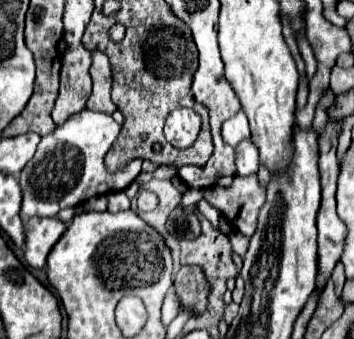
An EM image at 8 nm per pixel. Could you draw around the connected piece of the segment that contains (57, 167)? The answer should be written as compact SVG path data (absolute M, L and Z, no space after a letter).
M83 109L81 113L69 117L53 133L43 137L35 157L25 165L25 169L19 175L19 183L21 183L21 189L23 189L21 217L55 217L65 207L75 207L75 205L85 203L91 197L99 197L99 195L105 195L105 193L127 189L135 181L135 177L141 173L141 159L133 159L131 163L127 163L123 169L119 169L115 173L107 171L107 167L103 163L105 153L111 149L119 131L121 131L121 125L115 123L115 119L111 115Z

